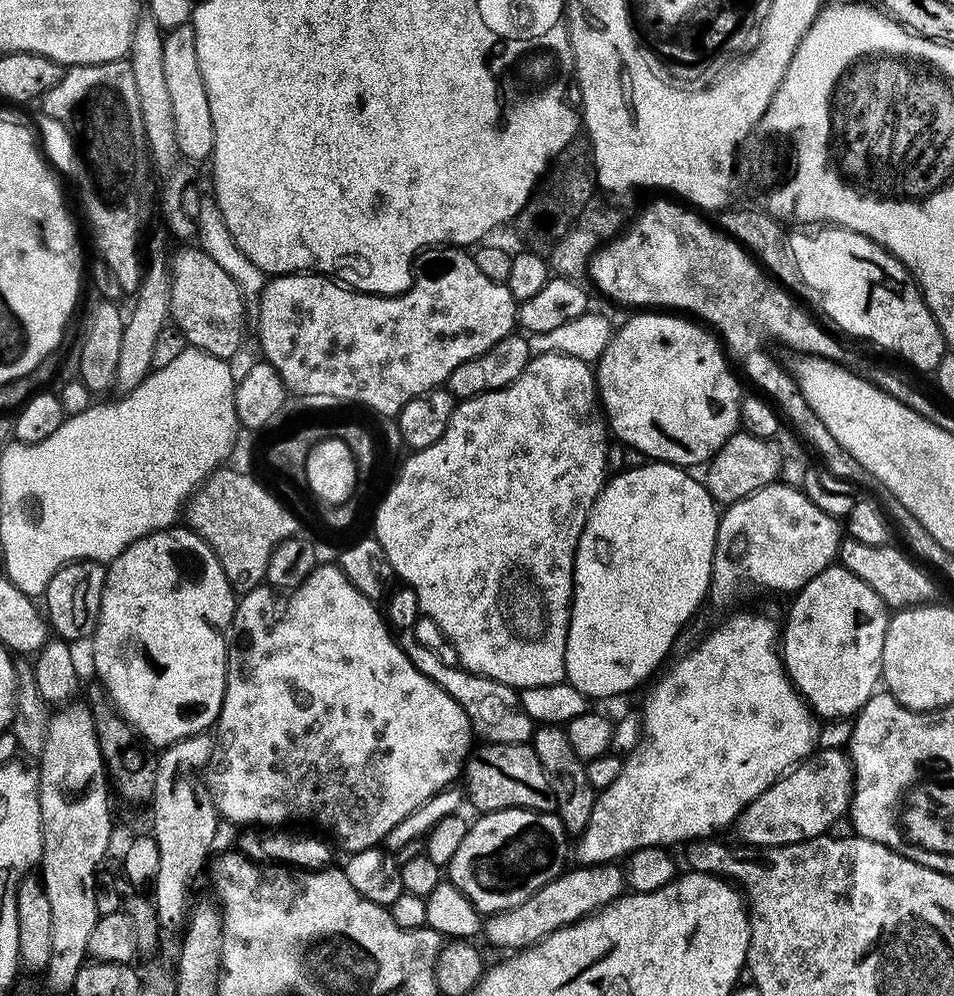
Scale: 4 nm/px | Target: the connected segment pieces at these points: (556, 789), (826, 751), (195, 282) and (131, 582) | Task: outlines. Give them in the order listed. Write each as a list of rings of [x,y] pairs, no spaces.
[[[560,726],[537,727],[530,743],[538,754],[538,762],[542,762],[542,770],[550,782],[550,790],[556,799],[556,815],[560,817],[568,833],[583,832],[590,822],[590,814],[594,814],[594,806],[598,803],[598,789],[590,786],[590,778],[586,778],[585,761],[581,760],[574,746],[570,746],[567,731]]]
[[[820,748],[791,772],[780,777],[775,784],[749,804],[740,814],[738,829],[745,845],[762,848],[781,848],[784,844],[793,844],[825,835],[828,828],[840,815],[849,811],[854,791],[854,777],[849,757],[839,748]]]
[[[199,246],[184,248],[176,257],[170,260],[170,273],[172,289],[170,290],[169,310],[171,323],[180,327],[180,332],[185,336],[187,343],[193,348],[202,350],[206,354],[214,354],[218,358],[231,361],[232,356],[240,352],[244,344],[244,304],[246,297],[240,293],[234,278],[210,258],[204,249]]]
[[[159,528],[135,540],[106,569],[100,615],[90,643],[92,664],[108,691],[107,699],[156,750],[207,733],[217,723],[224,705],[229,632],[238,599],[214,550],[193,528]]]

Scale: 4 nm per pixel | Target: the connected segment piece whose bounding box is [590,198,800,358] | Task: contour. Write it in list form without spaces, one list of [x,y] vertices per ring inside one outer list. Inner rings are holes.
[[[676,198],[664,199],[668,200],[650,201],[637,214],[633,224],[631,221],[626,230],[620,232],[615,239],[607,241],[593,253],[590,261],[590,280],[596,283],[597,290],[612,300],[621,300],[624,304],[633,300],[640,307],[637,309],[640,310],[675,310],[677,313],[687,314],[707,325],[722,341],[723,347],[731,355],[733,352],[737,358],[749,356],[757,347],[755,328],[769,332],[773,341],[779,342],[785,349],[800,354],[800,344],[794,345],[792,349],[792,340],[788,340],[788,336],[784,336],[784,332],[780,332],[780,328],[784,328],[784,312],[780,312],[780,316],[768,316],[768,312],[764,312],[764,304],[756,304],[756,300],[764,300],[764,296],[768,296],[768,292],[764,292],[764,284],[773,284],[774,280],[757,263],[752,253],[743,244],[737,243],[736,252],[724,252],[724,248],[728,248],[732,237],[723,228],[718,226],[716,231],[712,232],[717,225],[711,219],[700,224],[701,213],[695,207]],[[692,224],[700,224],[700,228],[704,228],[704,232],[700,232],[700,236],[692,236]],[[712,240],[724,240],[724,244],[720,244],[720,248],[716,248],[716,244],[712,244]]]

